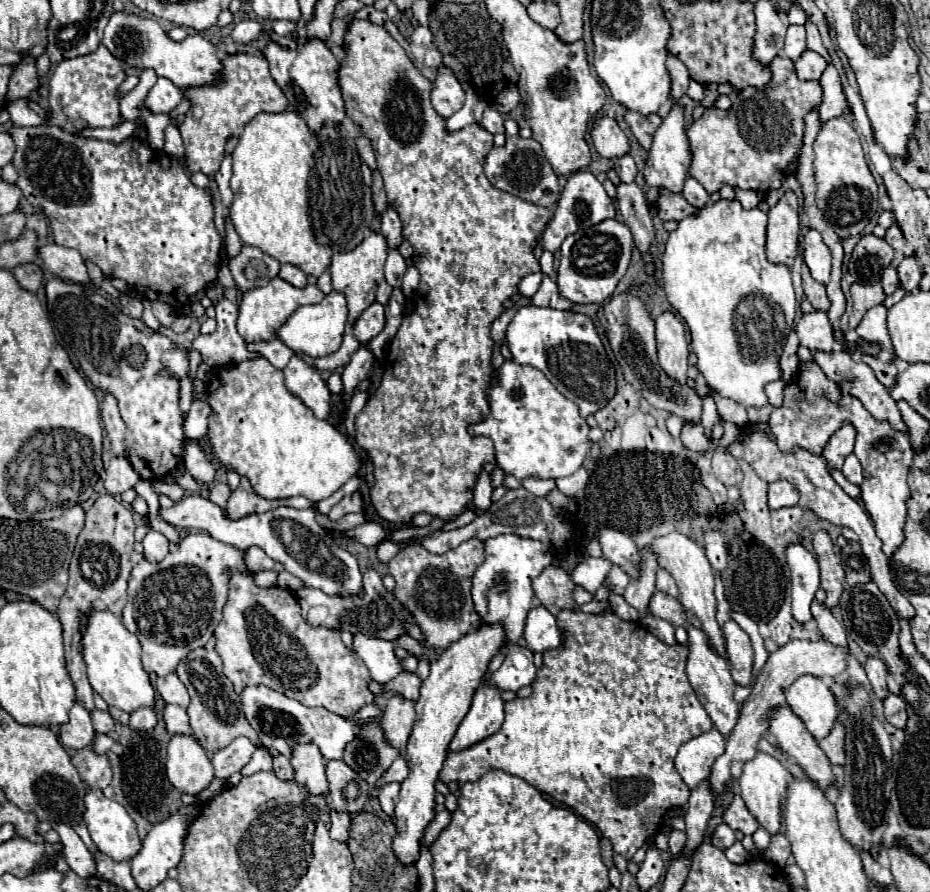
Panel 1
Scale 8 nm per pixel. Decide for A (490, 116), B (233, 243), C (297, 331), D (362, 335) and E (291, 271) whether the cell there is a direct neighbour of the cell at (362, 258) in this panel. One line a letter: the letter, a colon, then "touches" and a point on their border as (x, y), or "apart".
A: apart
B: apart
C: touches (346, 304)
D: touches (363, 311)
E: apart

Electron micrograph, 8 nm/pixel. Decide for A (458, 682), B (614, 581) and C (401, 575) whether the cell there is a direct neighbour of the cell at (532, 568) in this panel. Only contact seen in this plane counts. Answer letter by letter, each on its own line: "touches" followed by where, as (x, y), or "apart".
A: touches (502, 629)
B: apart
C: touches (471, 583)

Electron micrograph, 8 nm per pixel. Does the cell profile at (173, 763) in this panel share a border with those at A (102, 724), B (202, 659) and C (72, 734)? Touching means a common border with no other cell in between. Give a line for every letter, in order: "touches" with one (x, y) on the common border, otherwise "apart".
A: apart
B: touches (201, 745)
C: apart

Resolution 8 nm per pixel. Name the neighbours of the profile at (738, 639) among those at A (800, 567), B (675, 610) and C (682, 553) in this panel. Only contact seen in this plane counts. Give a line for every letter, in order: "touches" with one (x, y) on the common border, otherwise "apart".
A: apart
B: apart
C: touches (724, 641)

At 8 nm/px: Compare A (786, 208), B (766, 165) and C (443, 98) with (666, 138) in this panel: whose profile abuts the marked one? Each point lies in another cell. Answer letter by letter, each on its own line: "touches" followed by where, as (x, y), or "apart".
A: apart
B: touches (690, 151)
C: apart

